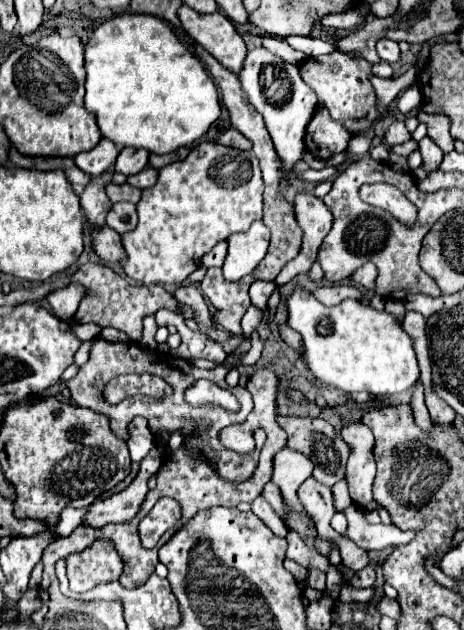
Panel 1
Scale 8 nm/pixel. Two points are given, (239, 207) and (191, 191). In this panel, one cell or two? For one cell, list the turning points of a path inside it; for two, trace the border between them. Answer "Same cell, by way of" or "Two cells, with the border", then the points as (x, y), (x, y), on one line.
Same cell, by way of (219, 193)

